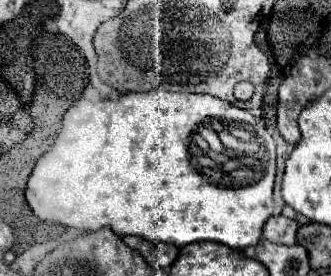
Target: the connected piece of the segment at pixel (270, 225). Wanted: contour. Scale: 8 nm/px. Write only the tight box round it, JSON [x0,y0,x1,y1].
[263,215,299,245]

